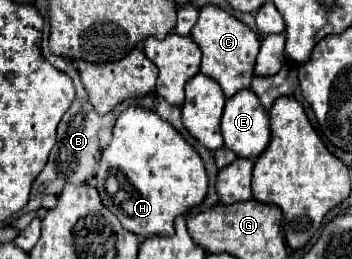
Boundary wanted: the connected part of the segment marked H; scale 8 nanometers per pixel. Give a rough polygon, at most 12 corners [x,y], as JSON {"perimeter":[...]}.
{"perimeter":[[129,106],[95,188],[125,230],[171,236],[203,202],[197,150]]}

